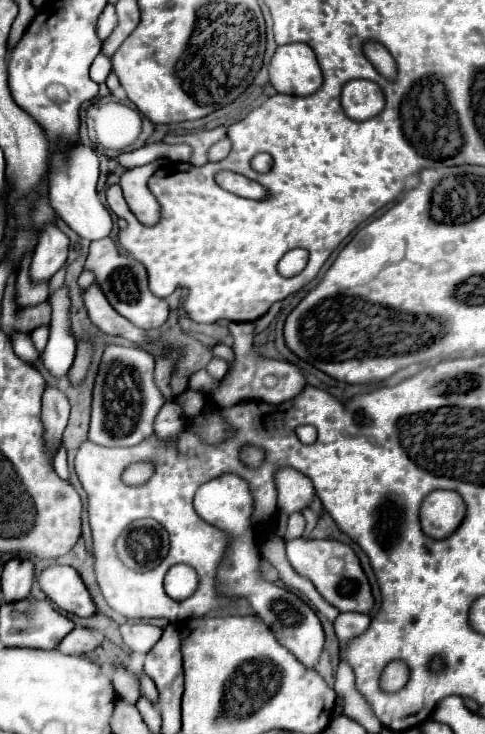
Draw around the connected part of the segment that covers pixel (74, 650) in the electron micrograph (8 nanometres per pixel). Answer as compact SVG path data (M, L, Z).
M75 628L71 630L59 644L63 654L87 654L99 646L99 638L89 628Z

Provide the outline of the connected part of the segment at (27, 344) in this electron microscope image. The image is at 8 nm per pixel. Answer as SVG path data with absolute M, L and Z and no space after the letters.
M13 332L11 342L13 342L13 348L15 348L15 352L21 360L33 362L39 356L39 352L33 346L33 340L31 340L29 332Z

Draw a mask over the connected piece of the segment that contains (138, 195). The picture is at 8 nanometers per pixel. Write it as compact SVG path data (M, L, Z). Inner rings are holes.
M157 160L157 162L145 164L145 166L125 170L125 174L121 176L121 182L119 182L129 210L145 226L153 226L159 222L159 202L149 192L147 180L153 176L153 172L161 164L163 164L163 160Z

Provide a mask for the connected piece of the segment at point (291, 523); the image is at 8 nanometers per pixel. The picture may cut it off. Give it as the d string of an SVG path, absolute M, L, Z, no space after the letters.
M297 512L297 514L291 514L287 521L285 540L292 540L301 537L304 530L305 518L303 517L303 514L301 514L301 512Z

